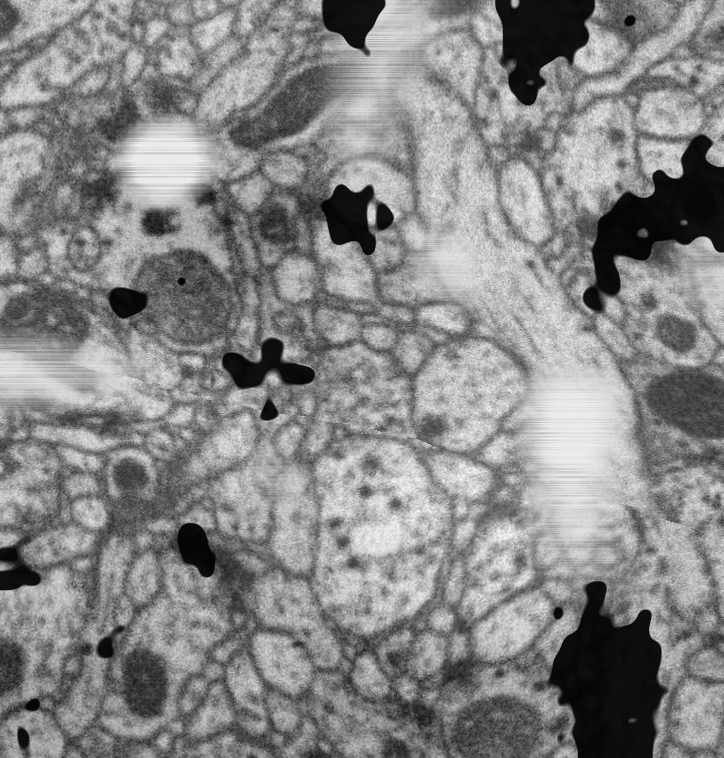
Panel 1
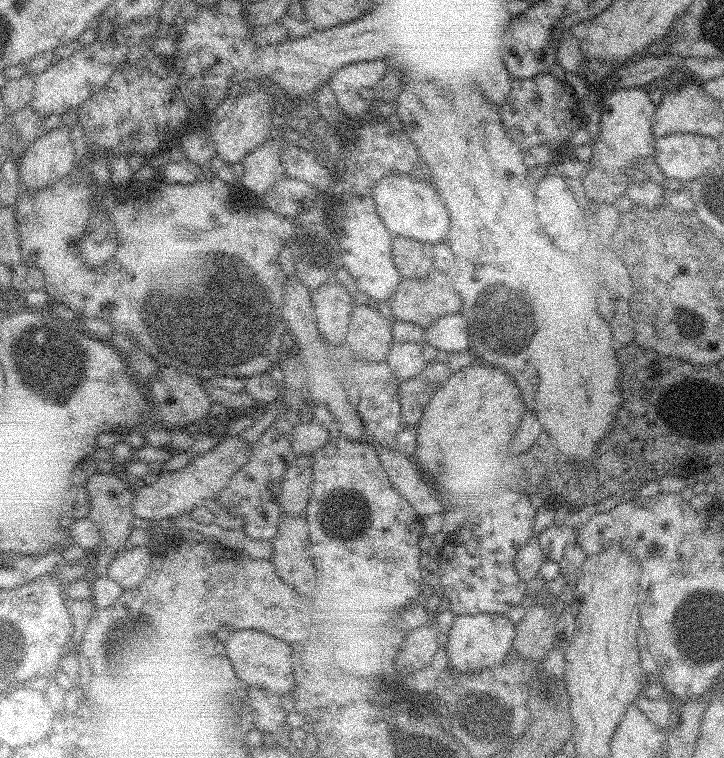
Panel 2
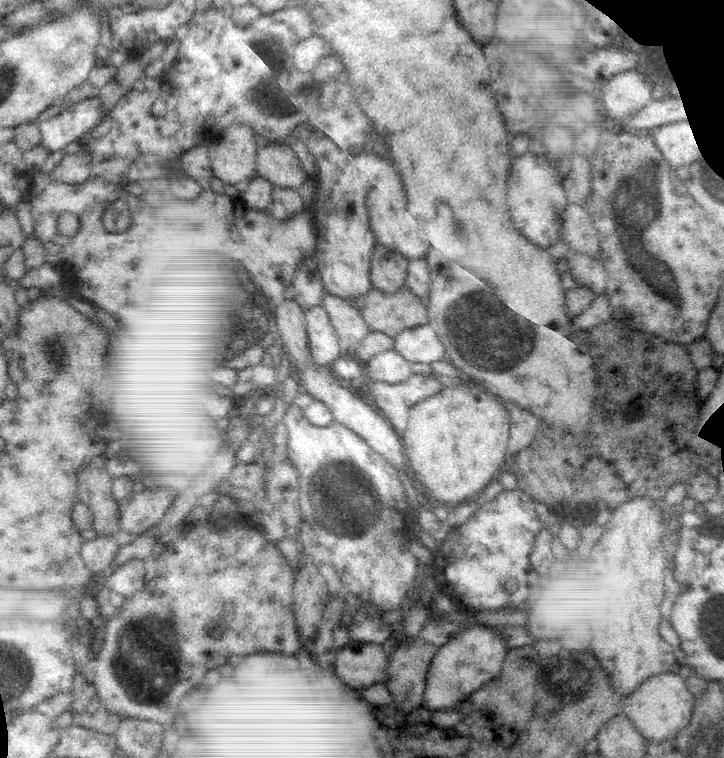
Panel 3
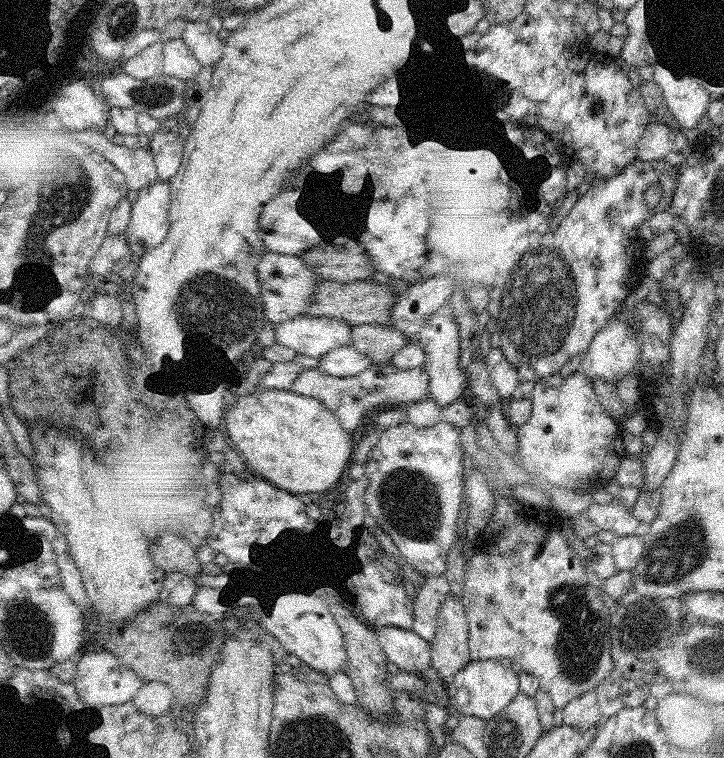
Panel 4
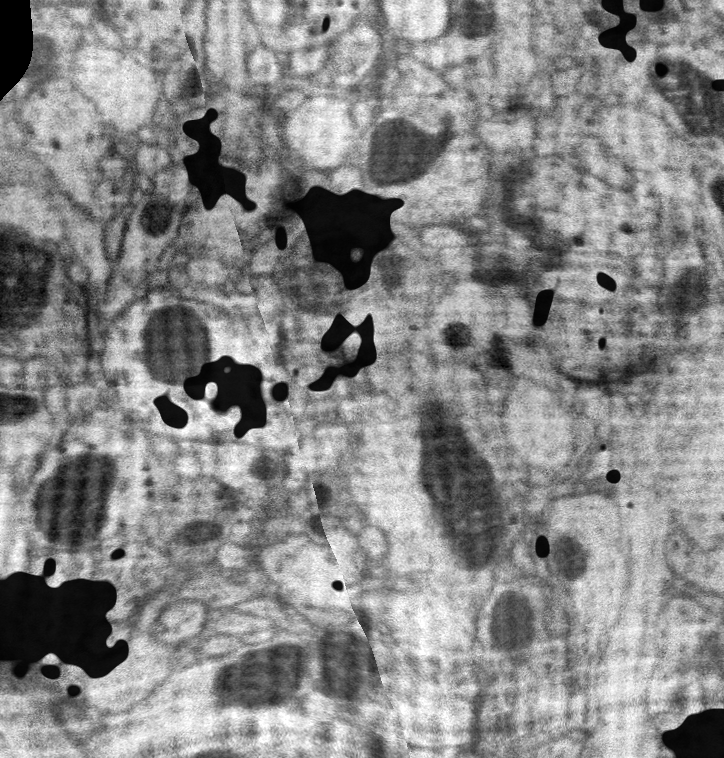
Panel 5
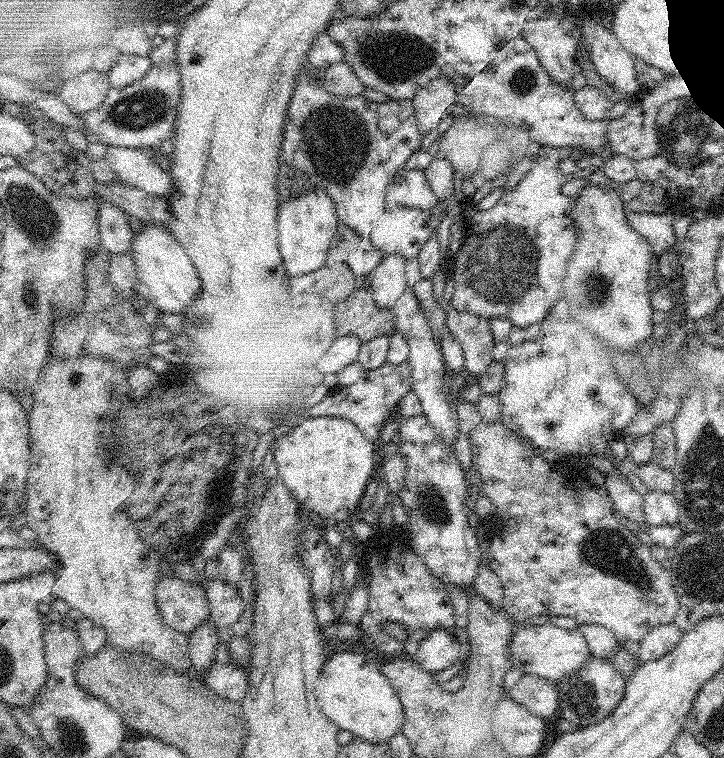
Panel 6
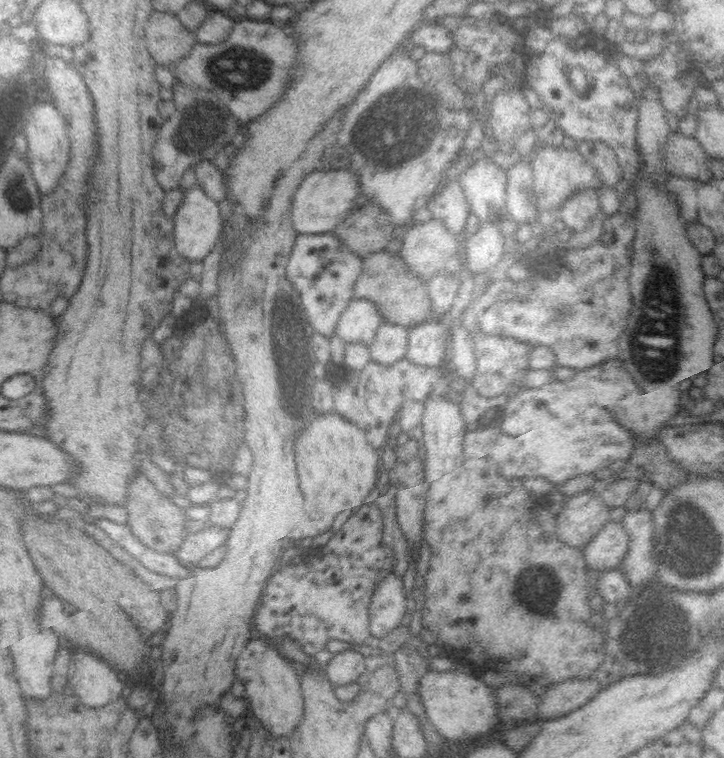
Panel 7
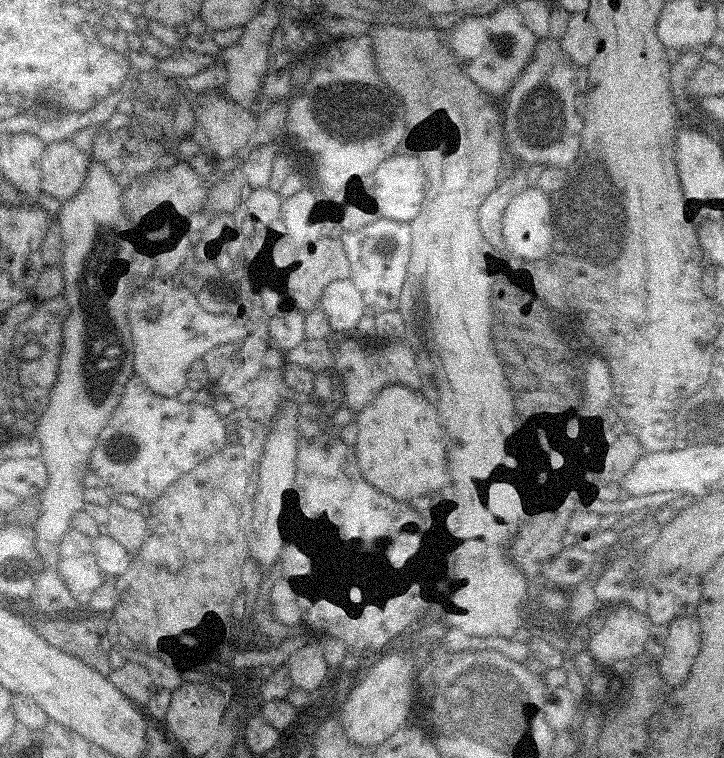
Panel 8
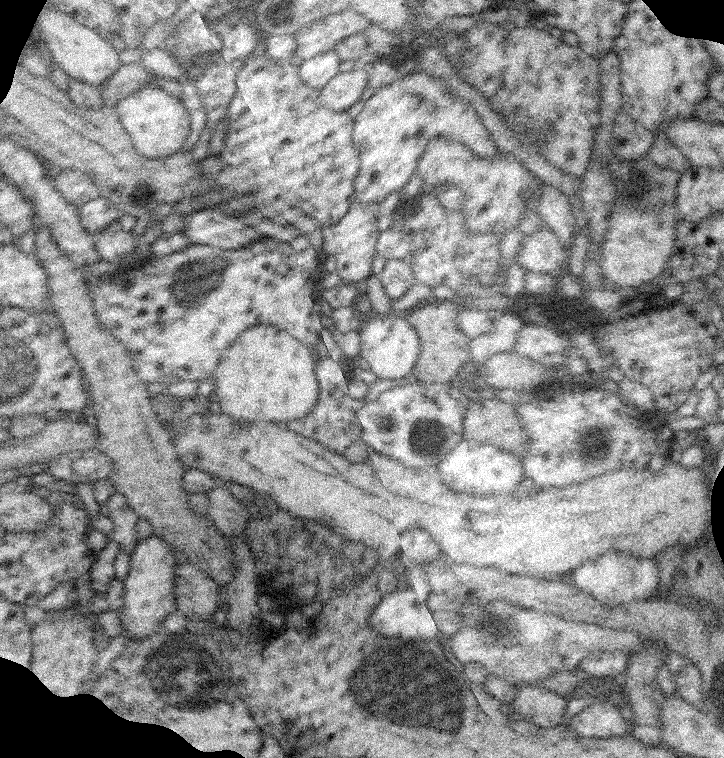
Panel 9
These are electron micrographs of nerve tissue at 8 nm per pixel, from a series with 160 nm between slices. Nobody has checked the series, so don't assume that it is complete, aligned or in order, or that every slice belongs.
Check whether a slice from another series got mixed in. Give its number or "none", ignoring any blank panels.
5

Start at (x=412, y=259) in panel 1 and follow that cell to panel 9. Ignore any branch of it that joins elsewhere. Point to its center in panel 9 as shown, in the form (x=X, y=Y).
(x=443, y=351)

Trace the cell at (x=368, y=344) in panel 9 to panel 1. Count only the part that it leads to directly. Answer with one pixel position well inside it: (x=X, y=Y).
(x=450, y=318)

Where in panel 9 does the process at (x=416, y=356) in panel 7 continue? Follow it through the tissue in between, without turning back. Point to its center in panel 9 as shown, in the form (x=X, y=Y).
(x=396, y=279)

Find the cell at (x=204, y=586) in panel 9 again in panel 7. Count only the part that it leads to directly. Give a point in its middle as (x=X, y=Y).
(x=155, y=518)

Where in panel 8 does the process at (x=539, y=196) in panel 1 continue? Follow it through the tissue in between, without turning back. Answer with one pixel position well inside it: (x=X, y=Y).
(x=527, y=221)

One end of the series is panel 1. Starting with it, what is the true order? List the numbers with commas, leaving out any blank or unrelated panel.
1, 2, 3, 4, 6, 7, 8, 9

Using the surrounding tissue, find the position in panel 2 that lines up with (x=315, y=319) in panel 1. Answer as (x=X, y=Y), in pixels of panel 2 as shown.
(x=354, y=334)

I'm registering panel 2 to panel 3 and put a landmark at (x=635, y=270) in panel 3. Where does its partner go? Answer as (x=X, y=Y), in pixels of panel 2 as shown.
(x=648, y=288)

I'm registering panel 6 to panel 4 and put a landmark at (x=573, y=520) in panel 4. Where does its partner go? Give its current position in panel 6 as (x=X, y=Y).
(x=593, y=483)

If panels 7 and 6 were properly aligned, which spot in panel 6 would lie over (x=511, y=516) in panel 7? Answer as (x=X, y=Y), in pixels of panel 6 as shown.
(x=563, y=485)

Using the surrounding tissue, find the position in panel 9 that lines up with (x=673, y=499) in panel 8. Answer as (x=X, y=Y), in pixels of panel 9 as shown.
(x=110, y=597)

